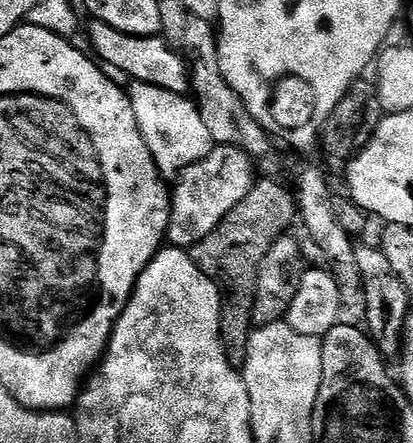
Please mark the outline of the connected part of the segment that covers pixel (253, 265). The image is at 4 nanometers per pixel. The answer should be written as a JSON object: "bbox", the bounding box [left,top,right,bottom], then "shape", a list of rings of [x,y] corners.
{"bbox":[190,179,298,367],"shape":[[[276,179],[264,180],[268,181],[257,180],[246,199],[242,199],[242,203],[238,203],[238,207],[234,207],[234,211],[230,211],[230,215],[226,215],[210,235],[206,235],[206,239],[190,250],[194,263],[223,294],[220,298],[220,338],[228,360],[237,367],[243,366],[254,328],[252,312],[258,287],[258,266],[262,259],[266,259],[266,251],[270,251],[275,241],[291,230],[288,228],[292,220],[295,222],[298,217],[295,192],[289,186],[287,189],[272,181]]]}

